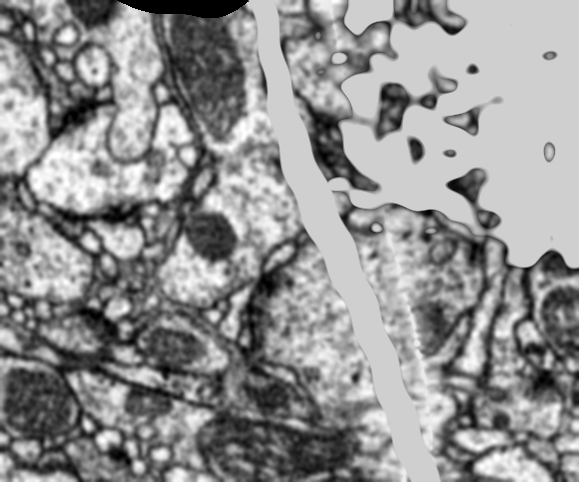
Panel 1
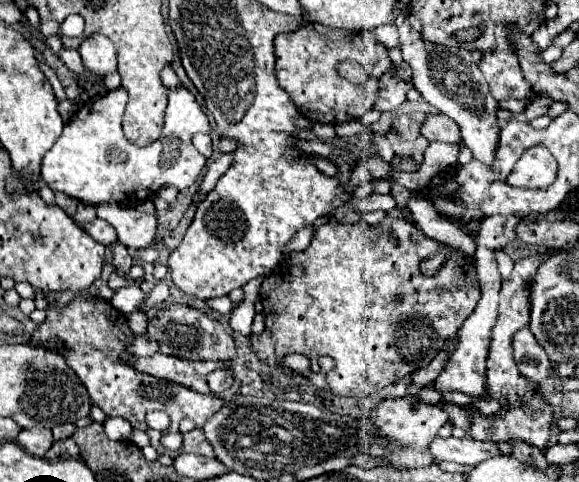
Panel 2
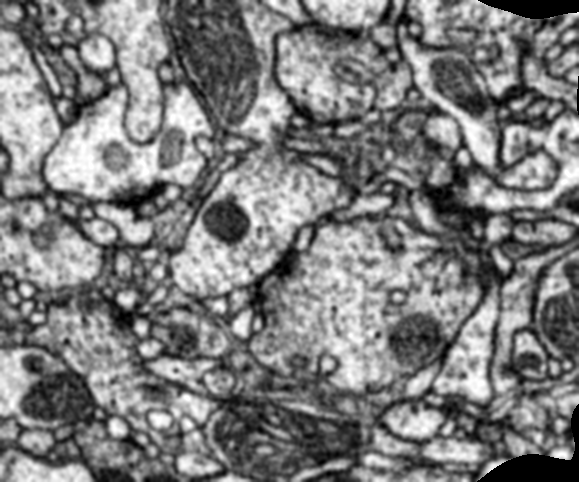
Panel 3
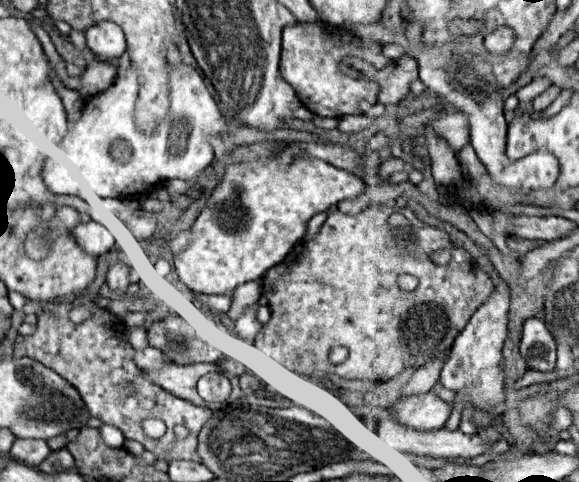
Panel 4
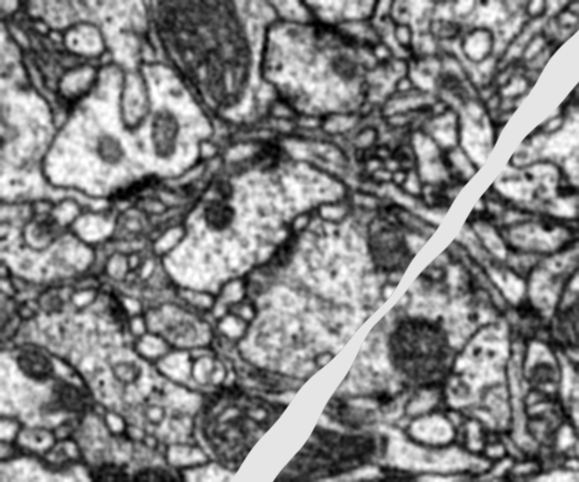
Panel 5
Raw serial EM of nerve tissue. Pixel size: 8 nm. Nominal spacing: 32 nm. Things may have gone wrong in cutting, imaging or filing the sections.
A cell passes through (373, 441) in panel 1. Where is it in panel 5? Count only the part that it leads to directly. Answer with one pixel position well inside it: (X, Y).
(435, 429)

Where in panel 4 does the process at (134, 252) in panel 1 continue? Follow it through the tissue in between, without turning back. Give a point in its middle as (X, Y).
(3, 53)

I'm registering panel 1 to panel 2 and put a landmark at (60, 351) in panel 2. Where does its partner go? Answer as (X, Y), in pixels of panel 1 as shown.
(52, 362)

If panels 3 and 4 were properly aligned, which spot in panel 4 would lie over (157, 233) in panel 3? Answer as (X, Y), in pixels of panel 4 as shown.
(160, 229)

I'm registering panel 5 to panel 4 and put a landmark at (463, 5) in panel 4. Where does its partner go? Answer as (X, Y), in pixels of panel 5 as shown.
(445, 8)

